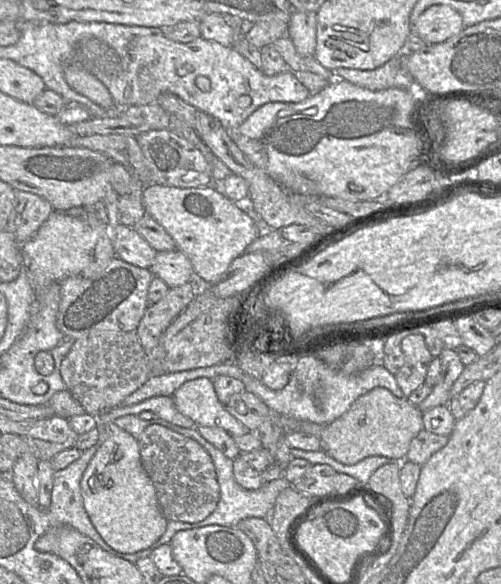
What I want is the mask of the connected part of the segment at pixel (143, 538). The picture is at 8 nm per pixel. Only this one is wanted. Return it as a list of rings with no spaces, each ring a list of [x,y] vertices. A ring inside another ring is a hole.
[[[110,422],[105,441],[89,462],[81,479],[81,494],[86,513],[102,539],[115,551],[134,554],[153,545],[165,532],[167,519],[158,502],[155,487],[141,461],[138,439]]]

